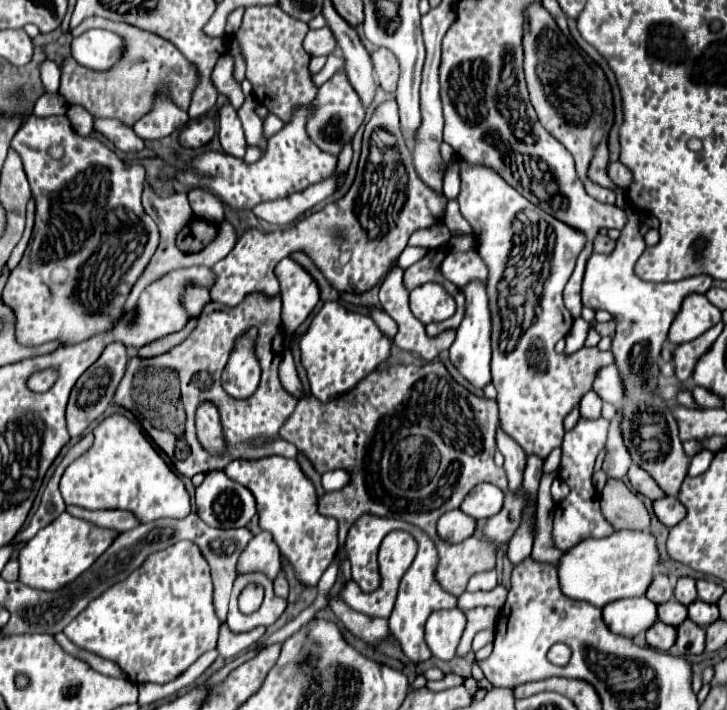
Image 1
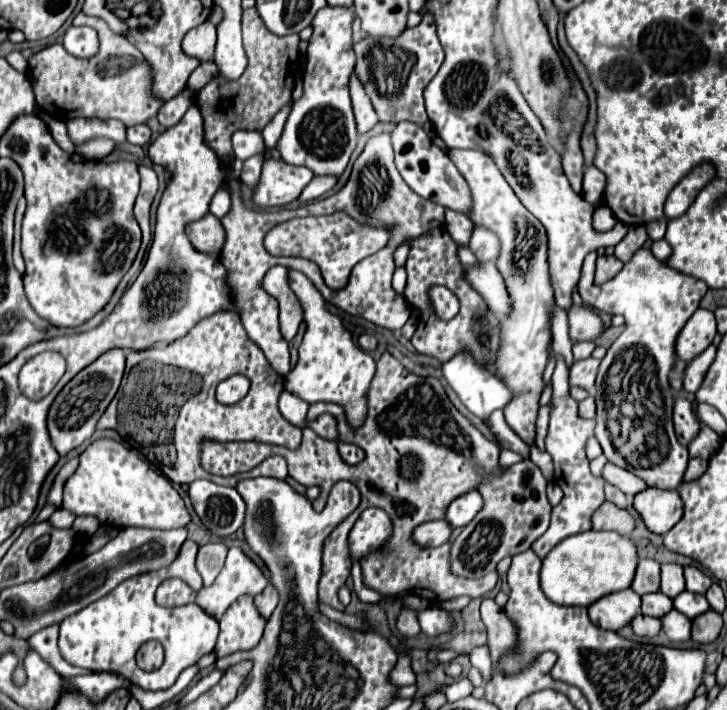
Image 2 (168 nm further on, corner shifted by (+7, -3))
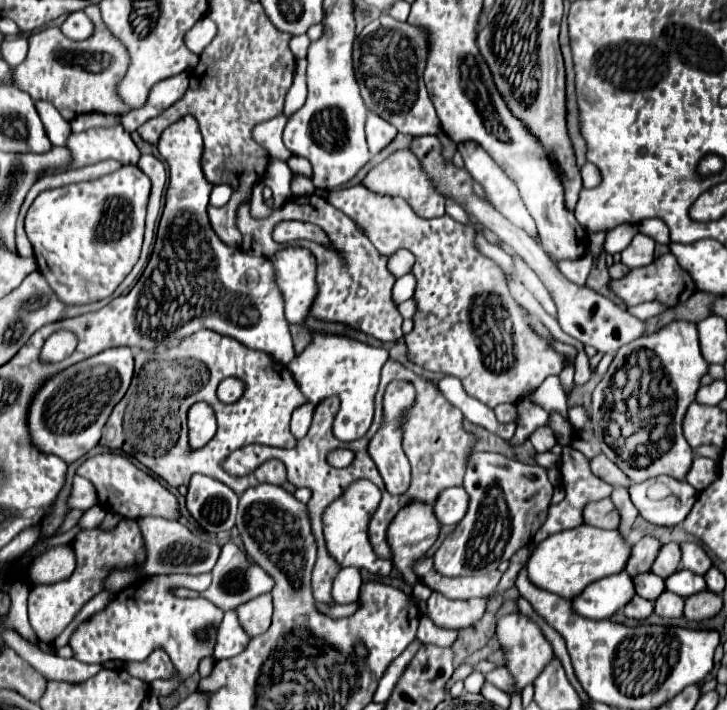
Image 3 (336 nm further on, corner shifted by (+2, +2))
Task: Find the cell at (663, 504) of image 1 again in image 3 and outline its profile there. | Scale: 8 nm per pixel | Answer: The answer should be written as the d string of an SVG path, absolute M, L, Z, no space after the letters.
M653 477L627 487L639 515L655 525L679 525L691 511L697 491L687 481Z

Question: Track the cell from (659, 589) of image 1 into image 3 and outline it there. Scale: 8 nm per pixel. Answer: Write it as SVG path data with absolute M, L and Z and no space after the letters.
M645 535L641 541L637 541L631 547L631 555L627 559L625 571L631 577L635 577L637 573L643 573L643 571L651 571L651 563L653 563L655 555L659 553L659 547L661 547L661 543L655 537Z

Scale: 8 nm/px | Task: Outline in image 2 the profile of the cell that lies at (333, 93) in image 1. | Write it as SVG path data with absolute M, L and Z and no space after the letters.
M326 6L316 14L312 28L314 34L306 52L308 64L304 72L304 94L294 102L276 148L288 164L312 168L314 174L340 176L358 140L348 94L348 76L356 62L352 50L352 10Z

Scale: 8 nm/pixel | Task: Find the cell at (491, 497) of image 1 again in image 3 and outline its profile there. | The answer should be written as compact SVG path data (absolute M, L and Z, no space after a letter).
M451 487L439 493L433 503L433 513L441 525L455 525L467 511L467 493L463 487Z

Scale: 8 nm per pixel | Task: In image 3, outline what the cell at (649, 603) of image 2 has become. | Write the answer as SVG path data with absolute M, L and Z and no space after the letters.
M639 573L633 577L633 583L635 583L635 593L649 599L649 601L657 599L665 591L663 579L659 579L653 573Z

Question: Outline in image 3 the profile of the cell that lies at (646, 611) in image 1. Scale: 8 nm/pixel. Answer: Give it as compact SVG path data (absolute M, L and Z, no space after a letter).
M621 571L587 585L577 597L573 597L571 607L577 615L587 619L609 619L617 609L625 607L633 595L635 587L631 577Z

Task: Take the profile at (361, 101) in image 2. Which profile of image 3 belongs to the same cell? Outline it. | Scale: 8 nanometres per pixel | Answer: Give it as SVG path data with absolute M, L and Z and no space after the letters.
M367 115L367 143L369 143L369 151L371 155L377 155L379 151L383 151L397 135L395 127L391 127L389 123L383 123L383 119L379 119L379 115Z

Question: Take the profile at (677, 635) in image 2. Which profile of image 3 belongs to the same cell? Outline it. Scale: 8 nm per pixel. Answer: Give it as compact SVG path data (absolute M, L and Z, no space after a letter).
M663 591L655 601L655 613L659 617L667 617L667 619L679 619L683 617L683 597L671 593L671 591Z

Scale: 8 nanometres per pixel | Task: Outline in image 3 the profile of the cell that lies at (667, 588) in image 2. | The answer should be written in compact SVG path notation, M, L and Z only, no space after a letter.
M667 543L659 549L653 565L651 565L651 573L659 575L661 579L665 579L667 575L675 573L679 569L679 545L677 543Z

